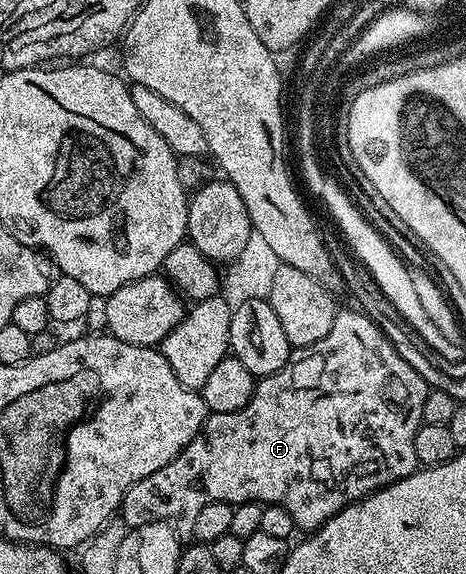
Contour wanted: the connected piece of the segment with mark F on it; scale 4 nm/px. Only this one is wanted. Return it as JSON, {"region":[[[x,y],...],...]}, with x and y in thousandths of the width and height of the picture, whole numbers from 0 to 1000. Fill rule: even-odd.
{"region":[[[773,540],[725,542],[719,561],[710,561],[710,575],[702,575],[702,584],[695,589],[685,589],[685,596],[667,596],[667,603],[629,606],[622,611],[618,631],[599,646],[579,655],[558,657],[545,667],[539,693],[530,700],[530,707],[521,707],[521,714],[459,718],[442,723],[440,739],[431,751],[373,801],[358,805],[358,812],[350,812],[350,819],[333,819],[333,826],[315,826],[315,833],[298,833],[298,840],[290,840],[290,847],[281,847],[281,854],[273,854],[273,861],[264,861],[255,906],[268,911],[270,922],[315,916],[324,909],[354,909],[369,913],[391,929],[406,930],[414,925],[418,895],[427,895],[427,889],[436,889],[436,882],[444,882],[453,875],[487,875],[496,880],[528,878],[543,871],[562,882],[571,878],[607,882],[607,889],[616,889],[616,895],[624,895],[631,915],[644,925],[648,920],[648,929],[676,927],[695,916],[712,899],[727,895],[727,889],[736,889],[758,873],[775,871],[781,864],[811,857],[813,852],[845,843],[852,836],[873,833],[882,824],[895,821],[899,810],[891,798],[891,756],[906,740],[908,693],[916,693],[921,678],[923,674],[908,657],[856,620],[848,603],[826,585],[824,575],[794,551],[785,551]]]}

